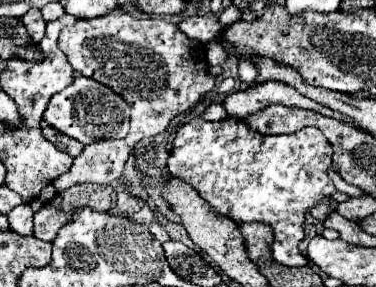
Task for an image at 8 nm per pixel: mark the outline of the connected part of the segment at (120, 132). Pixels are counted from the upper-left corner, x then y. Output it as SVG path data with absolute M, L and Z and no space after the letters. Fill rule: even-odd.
M75 75L73 83L67 89L53 95L53 99L49 101L43 113L43 119L51 127L59 129L61 133L81 141L83 145L89 145L103 139L127 137L129 115L131 115L131 107L129 103L125 103L125 99L121 99L121 95L117 95L115 91L109 91L109 87L105 87L103 83L97 83L95 79Z

